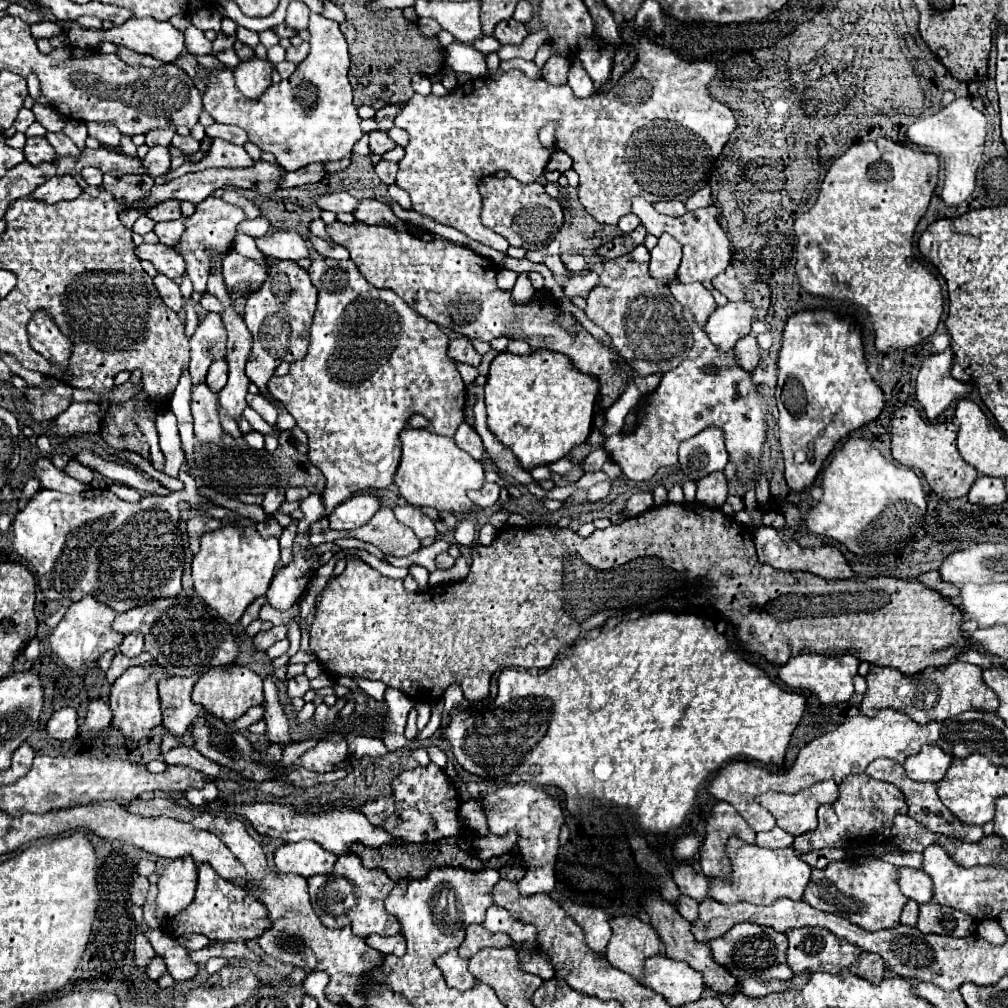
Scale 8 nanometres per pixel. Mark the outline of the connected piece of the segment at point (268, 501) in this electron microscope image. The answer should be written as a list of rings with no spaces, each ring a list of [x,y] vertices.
[[[272,488],[267,493],[264,494],[264,500],[262,500],[262,510],[266,514],[272,514],[280,508],[280,504],[285,501],[284,491],[278,488]]]

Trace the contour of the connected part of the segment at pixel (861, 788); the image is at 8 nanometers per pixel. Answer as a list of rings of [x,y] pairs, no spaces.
[[[866,772],[852,774],[838,786],[838,800],[818,808],[818,828],[814,832],[794,838],[794,850],[806,854],[814,848],[870,848],[890,838],[892,820],[896,814],[906,814],[906,800],[902,790],[890,782],[870,778]]]

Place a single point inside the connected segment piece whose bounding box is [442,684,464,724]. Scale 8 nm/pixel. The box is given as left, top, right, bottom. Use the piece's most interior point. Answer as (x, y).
(452, 698)

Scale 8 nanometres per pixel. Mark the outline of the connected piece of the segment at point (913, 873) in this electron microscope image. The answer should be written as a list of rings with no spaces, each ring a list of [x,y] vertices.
[[[900,868],[900,890],[906,898],[916,900],[918,904],[926,904],[932,900],[932,892],[934,892],[934,884],[930,880],[928,874],[924,874],[922,870],[914,870],[914,868]]]

